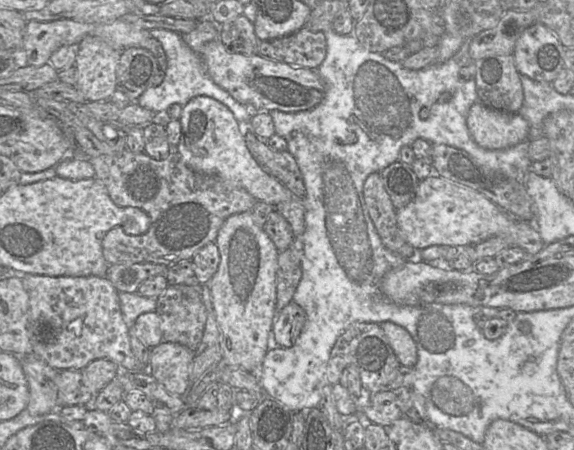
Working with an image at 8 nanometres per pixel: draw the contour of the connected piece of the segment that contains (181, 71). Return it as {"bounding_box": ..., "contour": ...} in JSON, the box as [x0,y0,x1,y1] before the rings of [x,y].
{"bounding_box":[136,29,252,125],"contour":[[[151,29],[150,34],[161,44],[167,59],[164,70],[165,77],[157,87],[146,89],[136,104],[155,113],[166,111],[172,104],[186,105],[192,98],[207,96],[213,98],[230,109],[234,117],[241,124],[249,125],[252,115],[243,104],[237,102],[226,90],[218,86],[208,74],[201,56],[194,52],[182,39],[182,35],[163,29]]]}

